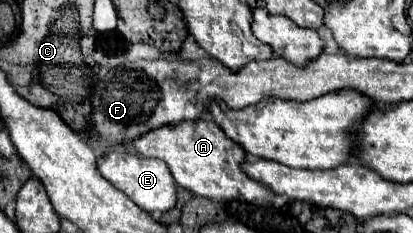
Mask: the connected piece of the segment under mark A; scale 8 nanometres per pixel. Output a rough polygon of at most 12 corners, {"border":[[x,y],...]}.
{"border":[[209,118],[131,140],[197,196],[269,207],[245,152]]}

